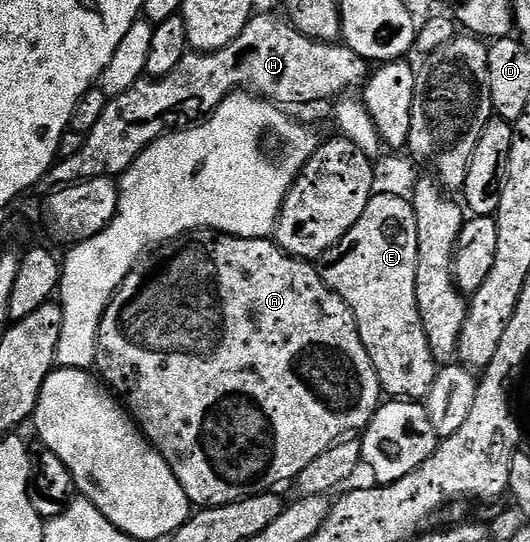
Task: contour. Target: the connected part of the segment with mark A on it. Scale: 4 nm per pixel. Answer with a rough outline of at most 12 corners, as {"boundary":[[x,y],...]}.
{"boundary":[[273,240],[126,276],[97,376],[194,507],[293,482],[384,397]]}

